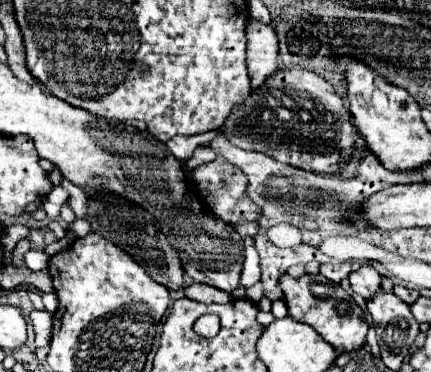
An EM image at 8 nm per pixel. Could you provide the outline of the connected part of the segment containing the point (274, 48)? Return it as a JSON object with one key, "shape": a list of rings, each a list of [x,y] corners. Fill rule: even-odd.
{"shape":[[[249,20],[247,26],[247,68],[251,88],[257,90],[265,78],[279,70],[279,44],[271,26]]]}

